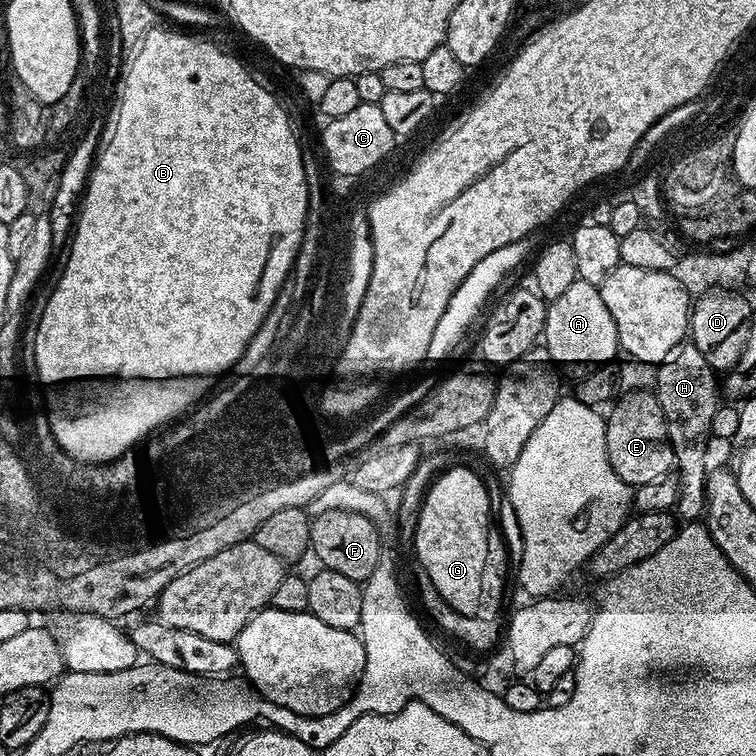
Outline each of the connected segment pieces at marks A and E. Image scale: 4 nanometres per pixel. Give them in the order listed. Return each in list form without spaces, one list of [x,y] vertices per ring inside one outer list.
[[[577,278],[574,286],[569,286],[562,295],[548,304],[542,344],[548,349],[549,359],[556,366],[565,364],[568,368],[584,370],[589,366],[611,364],[617,359],[616,352],[621,351],[618,330],[614,326],[614,318],[610,318],[610,310],[606,310],[606,302],[602,302],[602,294],[597,285]]]
[[[648,390],[648,392],[628,392],[623,396],[624,393],[611,405],[610,411],[612,413],[607,413],[604,425],[606,430],[606,454],[610,458],[610,466],[614,470],[614,474],[618,474],[618,478],[622,478],[622,482],[633,486],[660,480],[673,471],[676,462],[676,456],[672,452],[672,444],[668,440],[668,423],[662,414],[662,406],[658,402],[655,391],[652,390]]]

